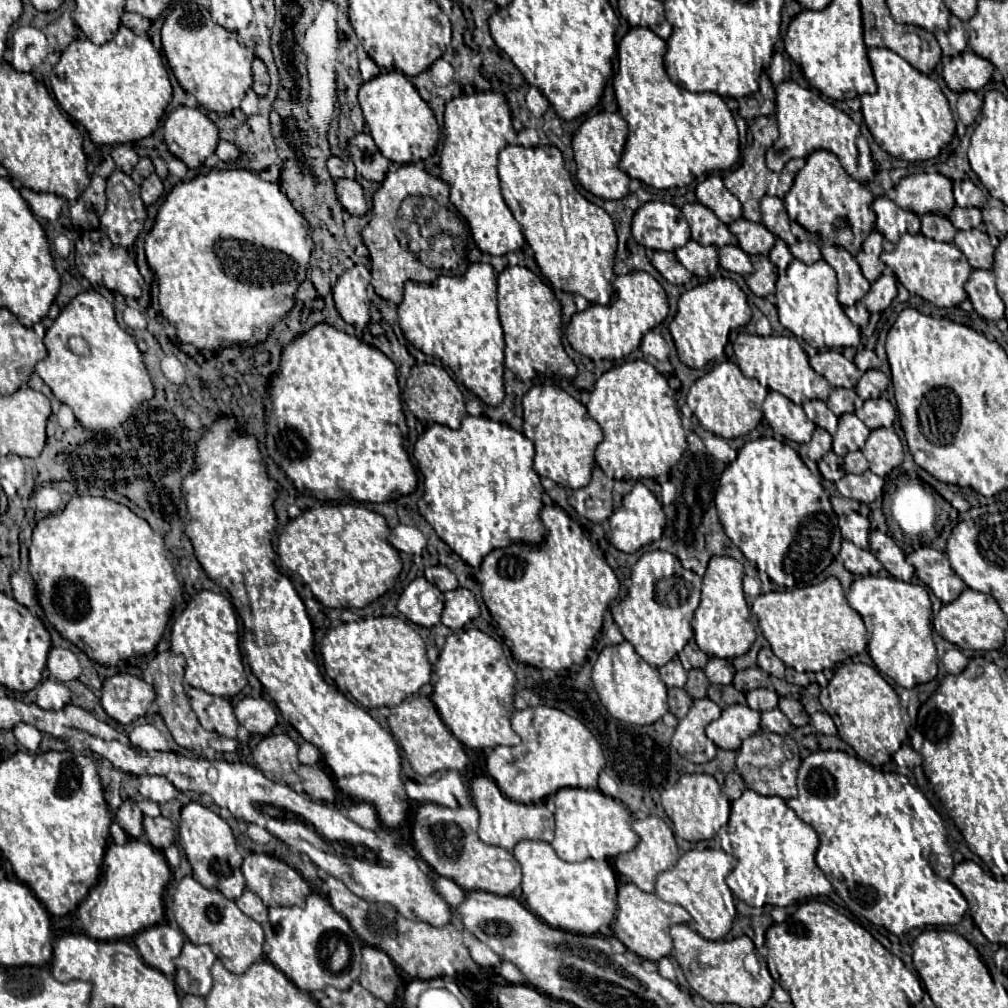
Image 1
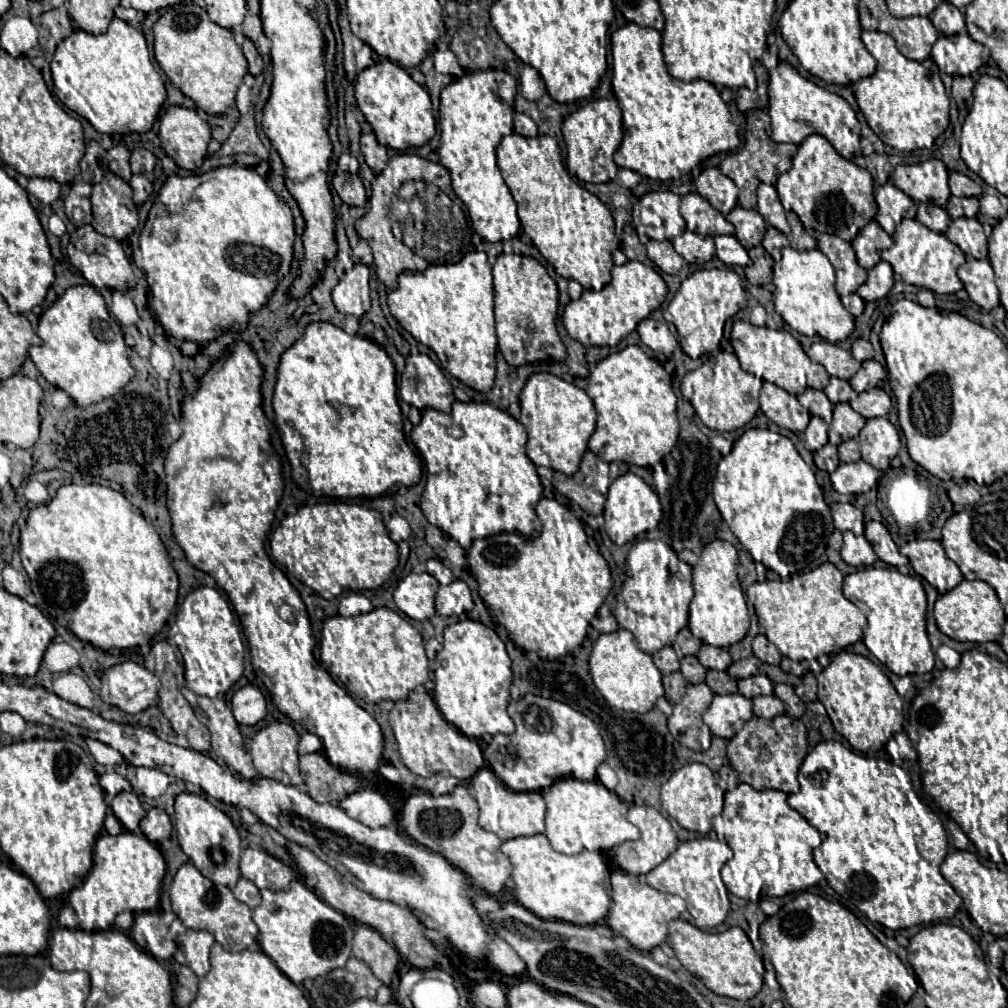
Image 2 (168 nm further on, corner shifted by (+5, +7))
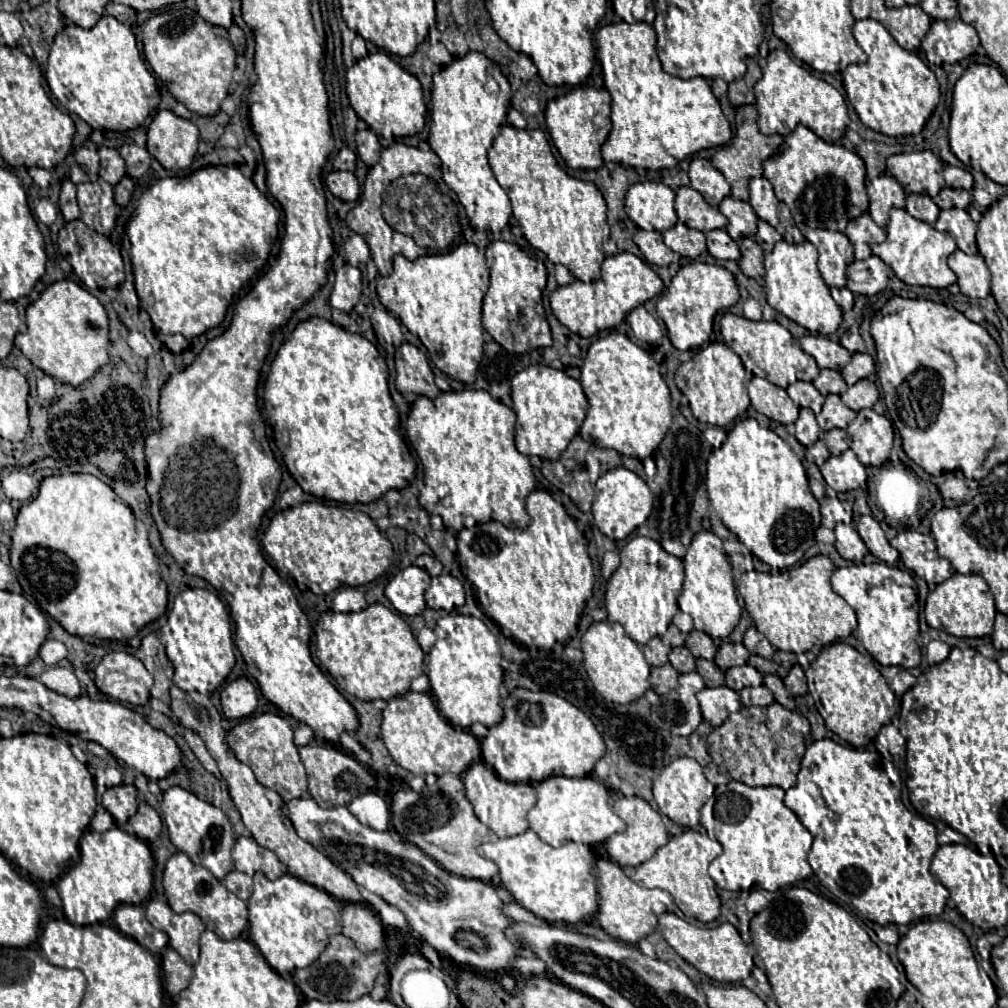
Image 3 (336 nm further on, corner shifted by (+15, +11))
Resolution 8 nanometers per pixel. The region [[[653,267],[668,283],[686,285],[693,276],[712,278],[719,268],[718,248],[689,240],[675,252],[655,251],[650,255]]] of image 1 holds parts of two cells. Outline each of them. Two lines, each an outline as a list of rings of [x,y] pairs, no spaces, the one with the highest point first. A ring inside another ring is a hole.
[[[689,240],[683,247],[676,249],[675,255],[692,276],[712,278],[718,272],[718,248],[713,245],[699,245]]]
[[[655,251],[650,255],[653,267],[661,274],[668,283],[677,286],[686,285],[692,279],[692,274],[681,265],[675,252]]]

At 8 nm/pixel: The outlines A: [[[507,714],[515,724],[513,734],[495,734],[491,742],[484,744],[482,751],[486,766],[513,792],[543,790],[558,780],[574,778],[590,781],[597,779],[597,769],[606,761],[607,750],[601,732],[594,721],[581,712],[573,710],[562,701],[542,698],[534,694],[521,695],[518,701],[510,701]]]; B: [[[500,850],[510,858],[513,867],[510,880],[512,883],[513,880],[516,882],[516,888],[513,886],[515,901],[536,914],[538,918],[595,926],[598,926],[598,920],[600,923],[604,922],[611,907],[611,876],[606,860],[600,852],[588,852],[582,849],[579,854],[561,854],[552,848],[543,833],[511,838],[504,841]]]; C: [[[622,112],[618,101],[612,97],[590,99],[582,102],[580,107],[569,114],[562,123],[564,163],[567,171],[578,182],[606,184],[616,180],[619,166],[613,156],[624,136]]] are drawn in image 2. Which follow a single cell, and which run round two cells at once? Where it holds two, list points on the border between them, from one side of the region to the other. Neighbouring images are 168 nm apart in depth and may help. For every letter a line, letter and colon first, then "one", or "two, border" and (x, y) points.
A: one
B: one
C: one

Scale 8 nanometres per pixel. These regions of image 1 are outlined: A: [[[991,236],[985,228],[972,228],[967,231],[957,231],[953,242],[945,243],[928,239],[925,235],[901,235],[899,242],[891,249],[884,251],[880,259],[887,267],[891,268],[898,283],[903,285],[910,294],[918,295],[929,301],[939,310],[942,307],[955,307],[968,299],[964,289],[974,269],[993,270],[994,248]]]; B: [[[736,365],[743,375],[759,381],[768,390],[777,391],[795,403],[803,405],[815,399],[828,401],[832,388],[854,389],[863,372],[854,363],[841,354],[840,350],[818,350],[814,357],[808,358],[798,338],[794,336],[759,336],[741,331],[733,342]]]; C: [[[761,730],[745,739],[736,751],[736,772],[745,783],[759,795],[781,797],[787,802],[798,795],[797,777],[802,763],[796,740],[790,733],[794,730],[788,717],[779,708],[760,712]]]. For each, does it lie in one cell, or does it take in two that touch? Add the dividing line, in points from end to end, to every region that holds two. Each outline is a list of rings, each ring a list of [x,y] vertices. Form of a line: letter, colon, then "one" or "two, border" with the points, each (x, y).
A: two, border (952, 243), (962, 252), (974, 268)
B: two, border (809, 358), (809, 364), (822, 374), (832, 387)
C: two, border (761, 730), (775, 732), (789, 734)

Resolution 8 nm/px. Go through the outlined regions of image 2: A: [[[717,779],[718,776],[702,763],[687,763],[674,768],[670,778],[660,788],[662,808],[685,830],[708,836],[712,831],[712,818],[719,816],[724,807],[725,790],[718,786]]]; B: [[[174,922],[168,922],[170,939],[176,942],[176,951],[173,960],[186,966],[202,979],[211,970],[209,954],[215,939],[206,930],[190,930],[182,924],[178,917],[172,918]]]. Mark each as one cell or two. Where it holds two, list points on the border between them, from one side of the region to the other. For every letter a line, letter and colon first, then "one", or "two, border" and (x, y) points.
A: one
B: one

